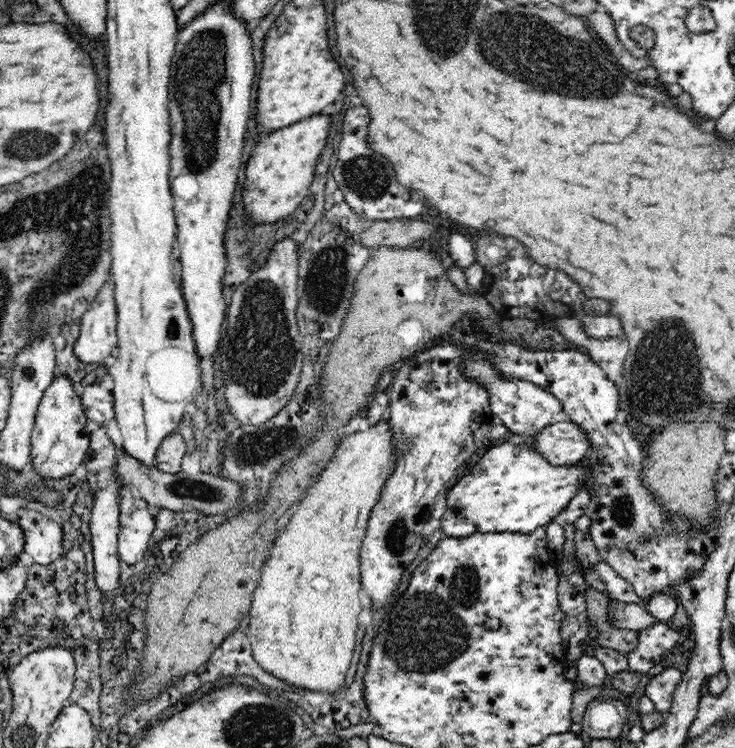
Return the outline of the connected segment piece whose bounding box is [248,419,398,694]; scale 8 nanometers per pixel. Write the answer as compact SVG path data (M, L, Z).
M380 420L366 431L347 436L336 449L332 462L321 472L316 484L308 489L304 504L296 510L291 523L277 537L272 556L261 568L260 580L250 600L250 648L262 669L280 680L306 690L336 692L342 688L356 648L358 614L362 604L358 599L361 582L360 551L366 537L368 517L382 498L384 483L396 468L398 449L390 420Z

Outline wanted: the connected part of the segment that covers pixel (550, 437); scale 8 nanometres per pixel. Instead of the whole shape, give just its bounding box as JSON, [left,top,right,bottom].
[531,420,588,467]

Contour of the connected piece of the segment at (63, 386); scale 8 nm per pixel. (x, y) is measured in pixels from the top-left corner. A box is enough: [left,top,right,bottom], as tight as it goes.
[30,375,91,480]

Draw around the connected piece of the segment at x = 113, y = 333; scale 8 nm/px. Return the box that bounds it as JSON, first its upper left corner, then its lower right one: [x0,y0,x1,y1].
[73,304,117,364]

